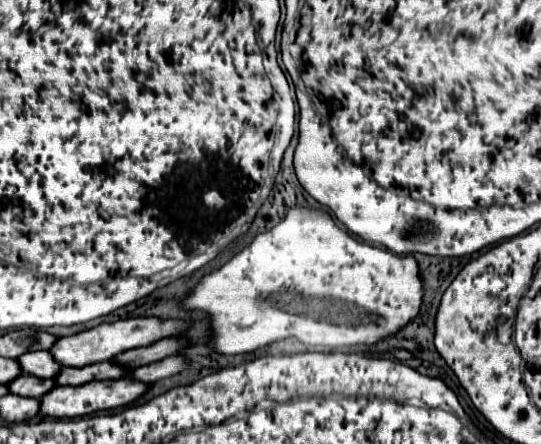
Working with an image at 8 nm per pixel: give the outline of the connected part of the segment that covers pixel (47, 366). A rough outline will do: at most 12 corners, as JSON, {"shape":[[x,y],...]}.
{"shape":[[47,353],[17,357],[21,371],[35,377],[55,377],[61,365]]}

